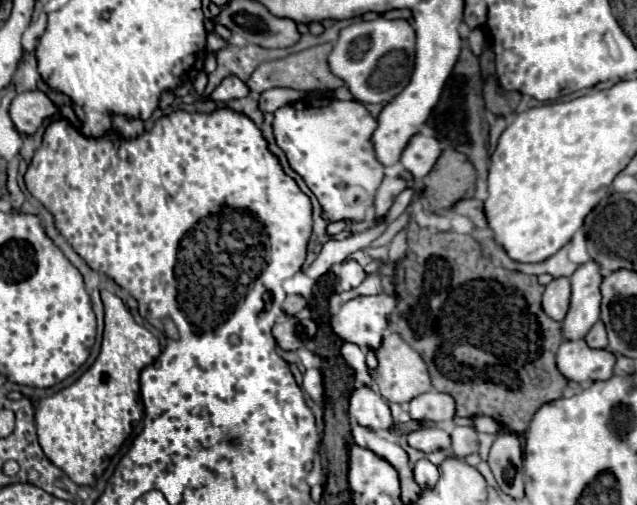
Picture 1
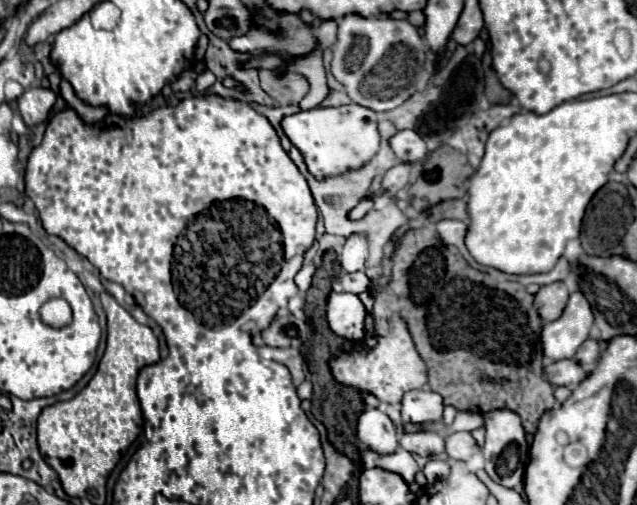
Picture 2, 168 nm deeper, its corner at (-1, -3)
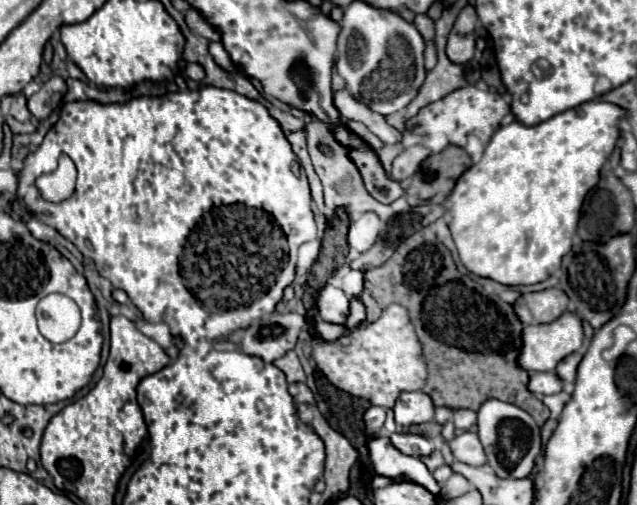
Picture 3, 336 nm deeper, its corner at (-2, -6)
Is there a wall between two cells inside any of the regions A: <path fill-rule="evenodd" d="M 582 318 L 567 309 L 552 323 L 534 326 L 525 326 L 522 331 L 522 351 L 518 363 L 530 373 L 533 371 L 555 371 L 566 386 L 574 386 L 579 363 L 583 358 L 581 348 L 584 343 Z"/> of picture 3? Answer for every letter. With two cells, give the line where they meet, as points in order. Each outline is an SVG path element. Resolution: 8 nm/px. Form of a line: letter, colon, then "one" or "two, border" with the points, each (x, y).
A: two, border (580, 350), (578, 349), (568, 354), (554, 368), (555, 370)

